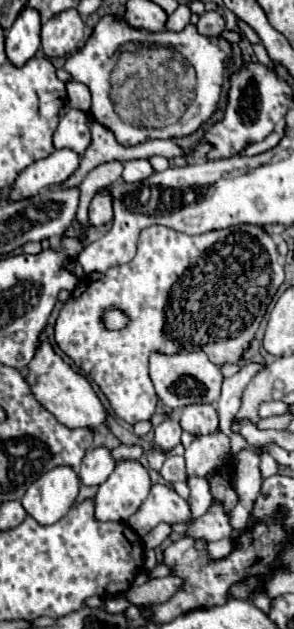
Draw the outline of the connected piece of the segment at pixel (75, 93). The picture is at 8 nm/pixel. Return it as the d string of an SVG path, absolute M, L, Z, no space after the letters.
M70 81L70 83L66 83L66 89L68 89L68 107L74 107L74 109L88 113L90 111L90 91L88 91L88 87L82 85L82 83Z

